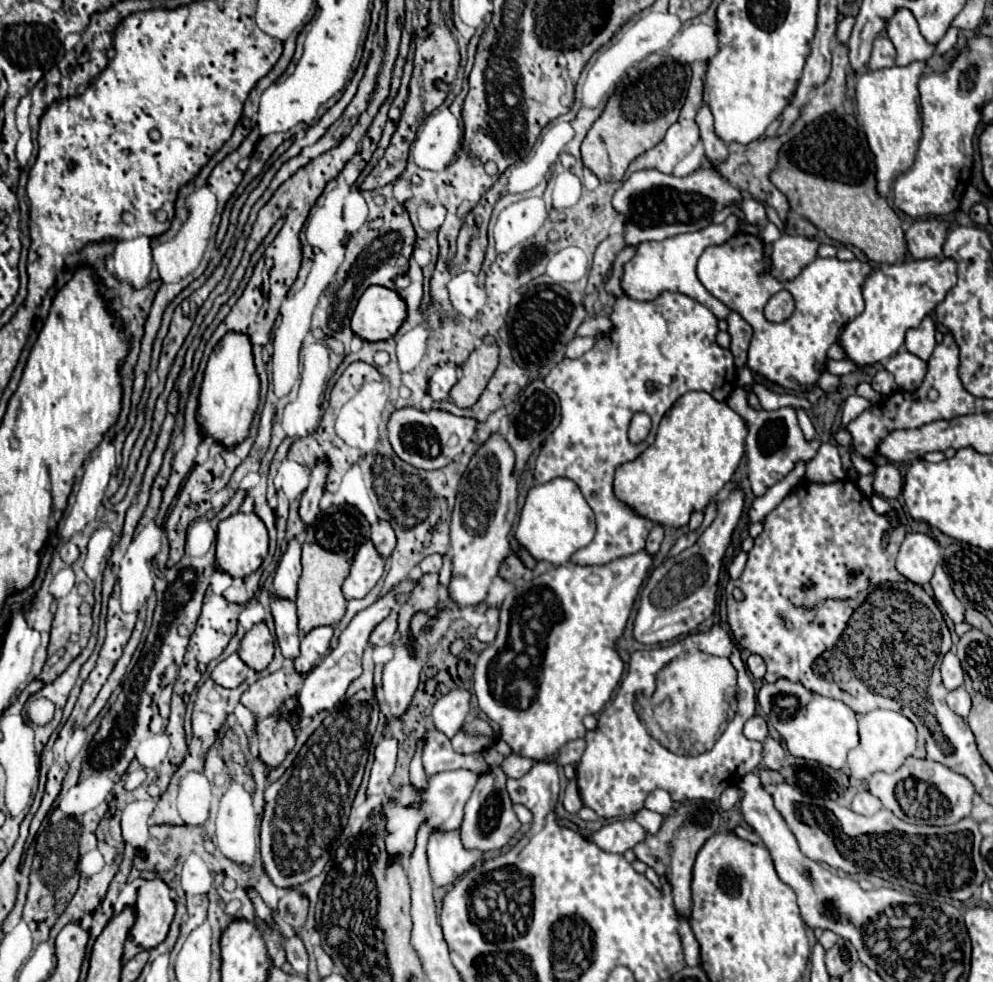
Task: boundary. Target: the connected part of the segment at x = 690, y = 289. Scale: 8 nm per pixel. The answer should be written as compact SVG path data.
M730 215L724 223L720 225L708 225L696 233L684 233L676 237L668 237L664 241L646 241L638 247L636 255L624 265L624 277L622 277L622 289L628 297L634 301L654 301L660 297L662 291L672 291L672 293L682 293L688 295L690 299L706 305L718 319L726 319L730 309L712 297L704 285L696 277L696 261L700 259L700 253L704 253L706 247L710 245L722 245L734 233L738 231L738 219L736 215Z

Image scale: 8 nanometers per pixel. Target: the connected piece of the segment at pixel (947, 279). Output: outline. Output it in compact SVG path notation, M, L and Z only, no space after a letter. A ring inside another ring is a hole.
M952 259L940 261L906 261L896 265L880 265L864 281L866 309L852 321L848 321L838 337L846 359L860 369L890 359L904 345L908 329L916 329L922 319L944 301L948 289L956 285L956 263Z

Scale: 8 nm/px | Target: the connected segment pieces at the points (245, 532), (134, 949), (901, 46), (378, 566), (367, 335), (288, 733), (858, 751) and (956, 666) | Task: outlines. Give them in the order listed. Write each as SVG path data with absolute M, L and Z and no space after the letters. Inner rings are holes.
M252 511L252 513L234 513L228 519L218 523L218 531L216 531L216 561L218 567L226 573L230 573L232 577L246 577L250 573L254 573L264 557L268 555L268 529L264 525L264 521Z
M160 879L142 881L134 905L134 915L136 921L124 945L124 963L128 963L136 953L152 949L166 939L174 917L174 901L170 897L170 887L164 885L164 881Z
M896 9L896 13L886 23L886 31L898 53L896 65L908 65L912 61L932 57L934 47L924 41L918 31L918 23L908 9Z
M368 539L356 553L348 579L342 585L342 593L346 599L362 599L382 577L386 559L376 553L372 539Z
M372 285L360 297L352 315L352 331L364 341L390 339L406 319L406 301L392 289Z
M264 717L256 723L258 735L258 753L260 761L268 769L276 769L294 749L294 733L290 723L278 721L276 717Z
M884 709L870 711L870 713L866 713L866 715L860 719L858 729L860 729L860 743L858 743L858 747L854 747L854 749L848 753L848 764L847 755L846 763L844 763L842 769L832 769L832 767L828 767L828 765L818 763L822 769L834 779L834 782L838 786L843 787L844 802L842 802L842 807L848 807L848 809L850 809L850 805L852 805L852 801L854 801L854 797L856 797L858 793L868 791L868 781L870 781L870 779L865 780L867 789L862 789L862 780L858 779L868 779L868 777L870 777L872 773L876 773L876 771L894 773L894 771L906 761L906 757L926 759L925 748L917 746L917 731L916 727L914 727L914 723L912 723L908 717L904 717L902 713L884 711ZM858 782L859 788L851 788L853 786L857 787ZM845 795L850 798L845 798Z
M950 651L944 655L944 661L940 665L940 671L942 671L942 683L948 691L960 687L964 683L964 671L960 667L960 661L958 657Z

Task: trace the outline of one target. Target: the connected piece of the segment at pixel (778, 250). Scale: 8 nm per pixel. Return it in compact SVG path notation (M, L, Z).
M782 233L782 237L772 243L772 267L770 275L778 281L792 281L800 271L816 259L818 243L800 235Z

